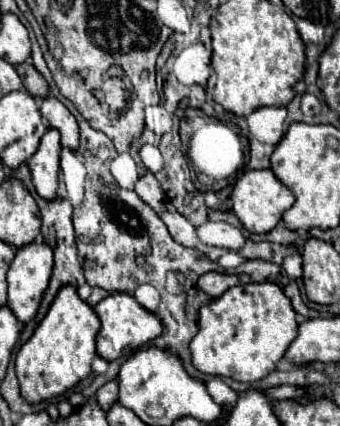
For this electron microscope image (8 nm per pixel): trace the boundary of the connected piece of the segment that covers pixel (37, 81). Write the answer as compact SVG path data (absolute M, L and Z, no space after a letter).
M18 64L16 66L16 72L18 76L22 78L24 82L24 88L34 96L34 98L44 98L48 94L48 82L44 80L44 76L32 66L32 64Z

